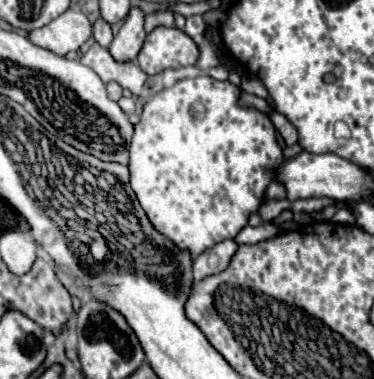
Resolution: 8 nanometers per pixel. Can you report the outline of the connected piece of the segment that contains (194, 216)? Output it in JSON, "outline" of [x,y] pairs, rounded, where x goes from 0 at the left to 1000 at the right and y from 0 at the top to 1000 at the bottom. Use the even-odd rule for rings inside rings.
{"outline":[[[556,198],[481,208],[396,261],[374,325],[358,330],[342,425],[348,488],[412,604],[449,625],[476,657],[503,662],[513,683],[588,636],[626,631],[663,594],[663,573],[690,562],[711,493],[727,478],[717,446],[759,425],[722,309],[684,282],[647,277],[642,251],[647,235],[636,224],[578,214]]]}

